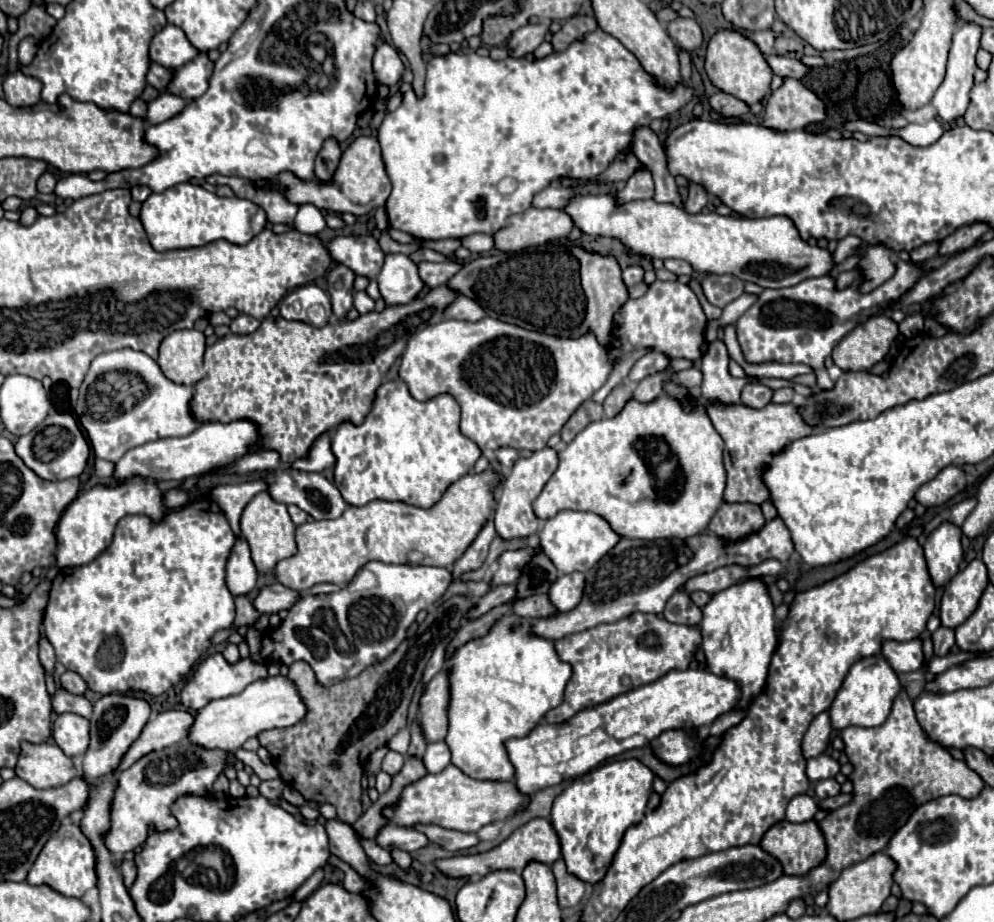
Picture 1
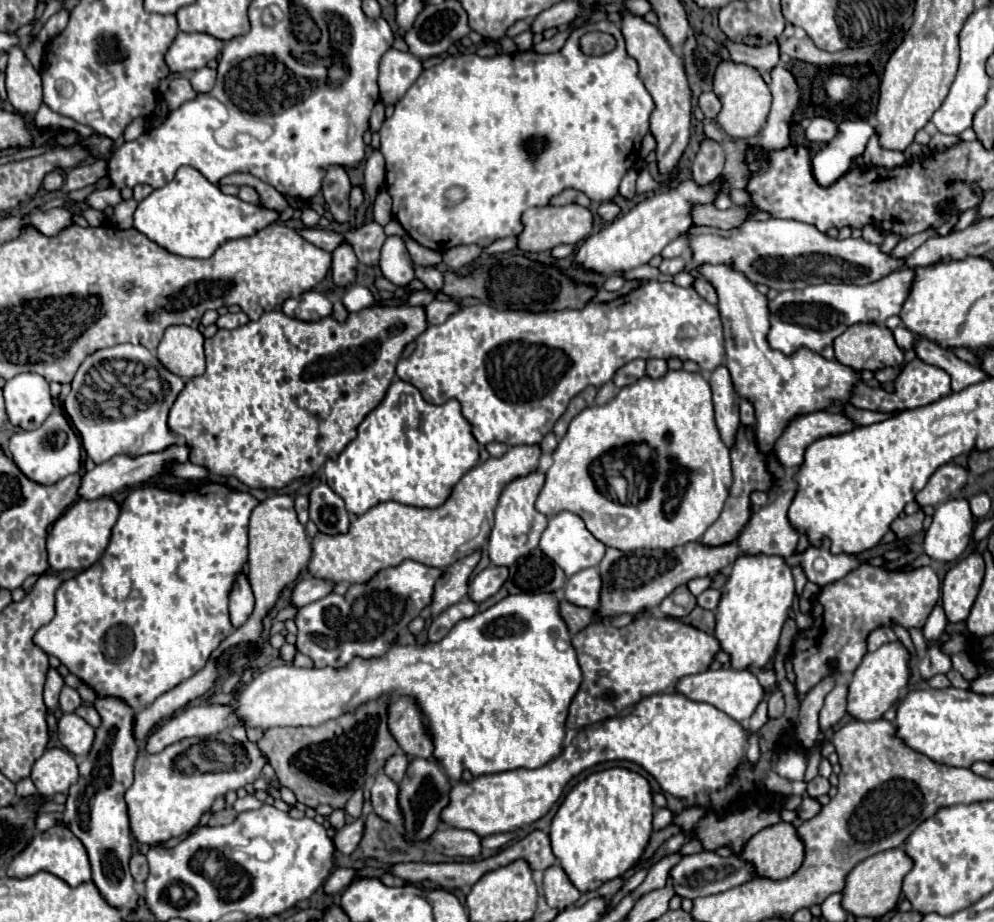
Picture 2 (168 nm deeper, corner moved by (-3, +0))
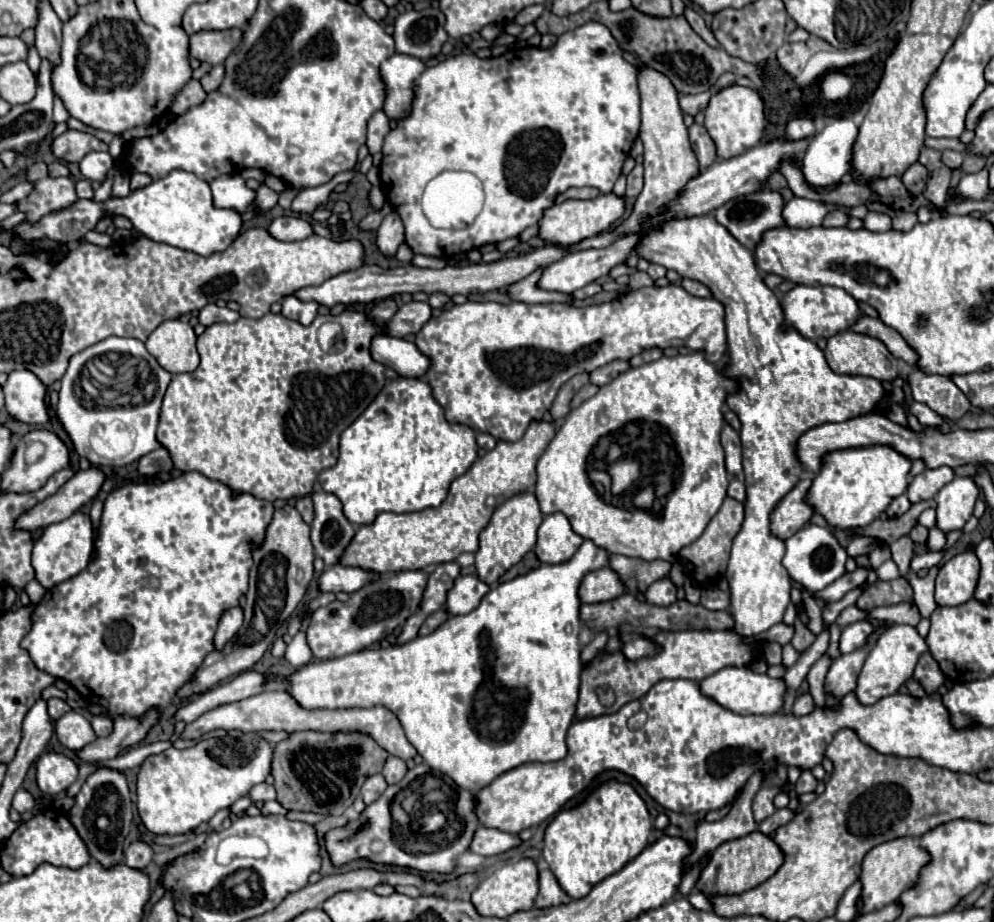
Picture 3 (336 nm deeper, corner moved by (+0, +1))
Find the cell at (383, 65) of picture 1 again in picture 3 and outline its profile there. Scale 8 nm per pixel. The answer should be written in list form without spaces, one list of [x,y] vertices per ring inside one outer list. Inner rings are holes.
[[[395,53],[381,65],[381,75],[387,85],[387,99],[383,111],[389,119],[399,121],[401,117],[409,115],[411,103],[415,99],[413,85],[415,79],[425,71],[423,61],[411,55]]]

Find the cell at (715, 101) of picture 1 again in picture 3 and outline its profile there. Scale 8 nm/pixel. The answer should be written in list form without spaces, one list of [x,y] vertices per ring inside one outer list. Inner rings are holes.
[[[705,91],[705,93],[697,93],[697,95],[681,95],[679,97],[679,107],[683,113],[687,115],[695,115],[697,111],[703,111],[709,103],[709,97],[711,93]]]

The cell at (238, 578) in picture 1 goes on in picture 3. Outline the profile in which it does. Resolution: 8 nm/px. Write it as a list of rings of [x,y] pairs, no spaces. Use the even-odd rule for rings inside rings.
[[[233,607],[229,611],[223,613],[223,617],[219,619],[219,627],[217,627],[217,633],[215,633],[215,649],[223,649],[225,643],[239,631],[243,623],[243,611],[239,607]]]

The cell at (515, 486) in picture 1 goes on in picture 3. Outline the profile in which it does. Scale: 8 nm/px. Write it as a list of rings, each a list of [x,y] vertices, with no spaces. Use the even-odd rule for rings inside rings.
[[[519,493],[505,503],[501,503],[489,525],[479,535],[479,549],[475,553],[475,569],[477,577],[485,581],[489,587],[499,581],[499,577],[515,563],[521,561],[521,557],[535,547],[537,541],[537,527],[541,525],[543,513],[539,509],[539,503],[533,493]]]

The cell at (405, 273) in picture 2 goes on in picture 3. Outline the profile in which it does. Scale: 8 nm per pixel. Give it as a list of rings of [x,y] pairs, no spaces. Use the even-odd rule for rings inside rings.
[[[391,211],[391,213],[383,219],[381,227],[377,229],[377,247],[381,249],[383,255],[393,257],[395,251],[397,251],[397,247],[399,247],[403,241],[405,241],[403,221],[401,221],[401,217],[399,217],[397,211]]]

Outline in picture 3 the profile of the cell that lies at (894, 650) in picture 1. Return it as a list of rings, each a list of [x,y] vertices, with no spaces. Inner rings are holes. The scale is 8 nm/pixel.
[[[857,621],[857,623],[847,625],[841,633],[841,639],[839,639],[839,651],[841,653],[851,653],[851,651],[859,649],[861,645],[867,643],[867,637],[873,629],[875,627],[867,621]]]

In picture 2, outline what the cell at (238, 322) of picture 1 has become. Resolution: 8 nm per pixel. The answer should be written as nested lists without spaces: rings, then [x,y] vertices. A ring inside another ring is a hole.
[[[238,312],[238,314],[224,314],[224,316],[220,316],[218,318],[218,322],[216,322],[216,326],[218,328],[226,328],[226,330],[234,330],[234,328],[238,328],[238,326],[244,326],[244,324],[248,324],[250,322],[250,318],[244,314],[244,312]]]

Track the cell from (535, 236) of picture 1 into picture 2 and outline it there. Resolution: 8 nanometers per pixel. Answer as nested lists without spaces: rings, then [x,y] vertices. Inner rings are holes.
[[[578,204],[568,206],[540,206],[540,208],[528,208],[522,214],[522,232],[518,234],[518,248],[524,252],[542,252],[552,250],[558,244],[578,244],[584,240],[592,230],[592,212]]]

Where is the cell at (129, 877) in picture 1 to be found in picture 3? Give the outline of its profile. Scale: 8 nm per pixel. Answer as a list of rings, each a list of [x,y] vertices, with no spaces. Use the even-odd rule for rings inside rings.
[[[133,841],[125,851],[125,863],[133,869],[145,869],[151,863],[153,851],[145,841]]]

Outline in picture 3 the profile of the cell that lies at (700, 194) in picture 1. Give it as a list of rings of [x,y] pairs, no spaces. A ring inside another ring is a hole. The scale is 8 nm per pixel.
[[[693,123],[689,127],[689,137],[691,137],[691,145],[693,145],[693,151],[699,159],[699,165],[705,169],[709,165],[715,163],[717,159],[717,153],[715,153],[715,143],[711,141],[707,129],[699,123]]]

